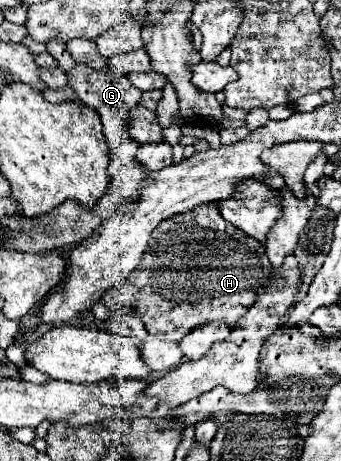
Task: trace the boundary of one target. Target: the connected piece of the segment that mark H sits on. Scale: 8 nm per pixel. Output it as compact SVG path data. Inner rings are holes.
M205 203L189 213L181 213L159 223L143 253L145 255L139 267L135 267L129 279L111 287L111 291L103 295L101 303L113 313L123 311L139 317L147 331L163 341L179 341L183 335L187 335L187 331L191 331L191 327L197 327L207 319L227 319L227 323L233 327L235 319L241 319L251 305L255 291L263 285L263 281L269 279L269 271L273 271L265 255L265 247L245 235L241 229L227 223L219 215L219 207L215 203Z

